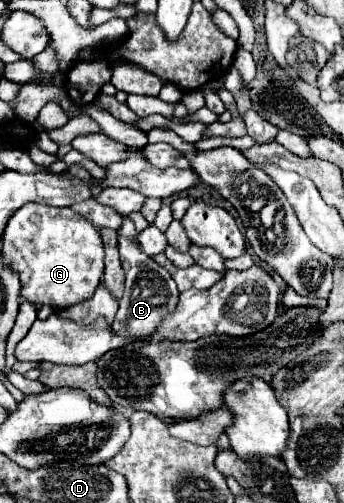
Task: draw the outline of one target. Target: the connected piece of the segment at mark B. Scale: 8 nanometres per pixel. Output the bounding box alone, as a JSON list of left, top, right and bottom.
[112,217,178,339]

